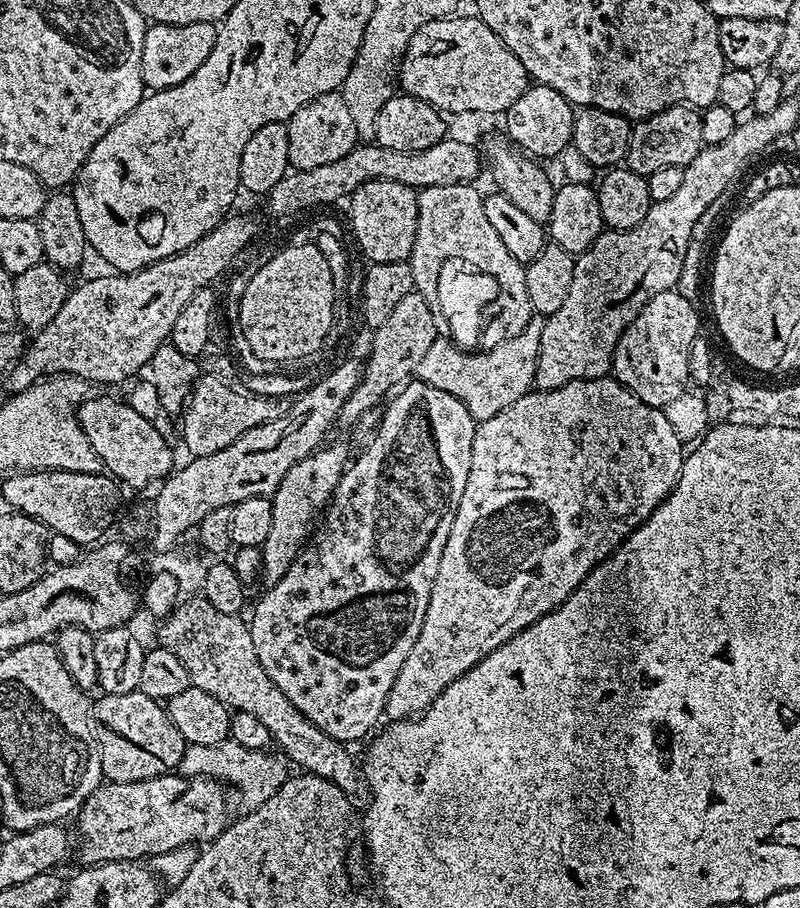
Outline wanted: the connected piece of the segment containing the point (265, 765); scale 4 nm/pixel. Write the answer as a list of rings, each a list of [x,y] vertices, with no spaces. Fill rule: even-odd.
[[[227,738],[216,745],[188,744],[180,759],[178,772],[185,778],[207,777],[209,780],[219,781],[229,789],[237,788],[248,806],[257,808],[284,785],[290,775],[290,768],[287,767],[289,765],[285,757],[275,751],[247,748]]]

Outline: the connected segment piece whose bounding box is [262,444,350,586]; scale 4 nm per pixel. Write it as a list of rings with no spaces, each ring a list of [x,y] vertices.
[[[332,444],[329,448],[324,446],[313,452],[311,456],[299,460],[282,478],[282,482],[271,497],[274,522],[270,526],[270,534],[266,538],[266,542],[262,546],[262,580],[263,582],[265,580],[265,585],[277,584],[286,574],[286,570],[290,570],[294,558],[310,539],[314,521],[323,513],[328,506],[328,501],[332,499],[340,476],[349,460],[350,455],[348,456],[346,445]]]

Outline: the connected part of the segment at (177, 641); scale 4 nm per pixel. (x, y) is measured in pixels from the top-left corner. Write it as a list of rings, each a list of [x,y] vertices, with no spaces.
[[[203,598],[184,600],[163,617],[159,643],[178,654],[178,660],[190,674],[192,686],[206,690],[229,709],[254,714],[254,718],[270,730],[275,747],[293,765],[296,763],[300,767],[297,769],[332,780],[349,800],[360,806],[367,805],[370,799],[368,782],[357,757],[355,760],[341,741],[332,740],[330,734],[314,726],[314,722],[310,722],[310,718],[306,718],[306,714],[297,710],[294,702],[274,686],[270,674],[266,674],[266,670],[262,670],[262,662],[258,662],[251,627],[242,621],[240,616],[214,610],[214,606]]]

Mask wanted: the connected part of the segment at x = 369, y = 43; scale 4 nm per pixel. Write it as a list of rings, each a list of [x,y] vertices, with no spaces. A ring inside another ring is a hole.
[[[376,12],[376,20],[370,20],[366,26],[360,52],[342,85],[342,95],[354,114],[356,135],[361,141],[373,139],[376,113],[394,92],[393,85],[392,88],[388,85],[388,79],[391,76],[393,79],[403,54],[400,49],[400,12],[388,12],[388,16],[380,16],[380,12]]]

